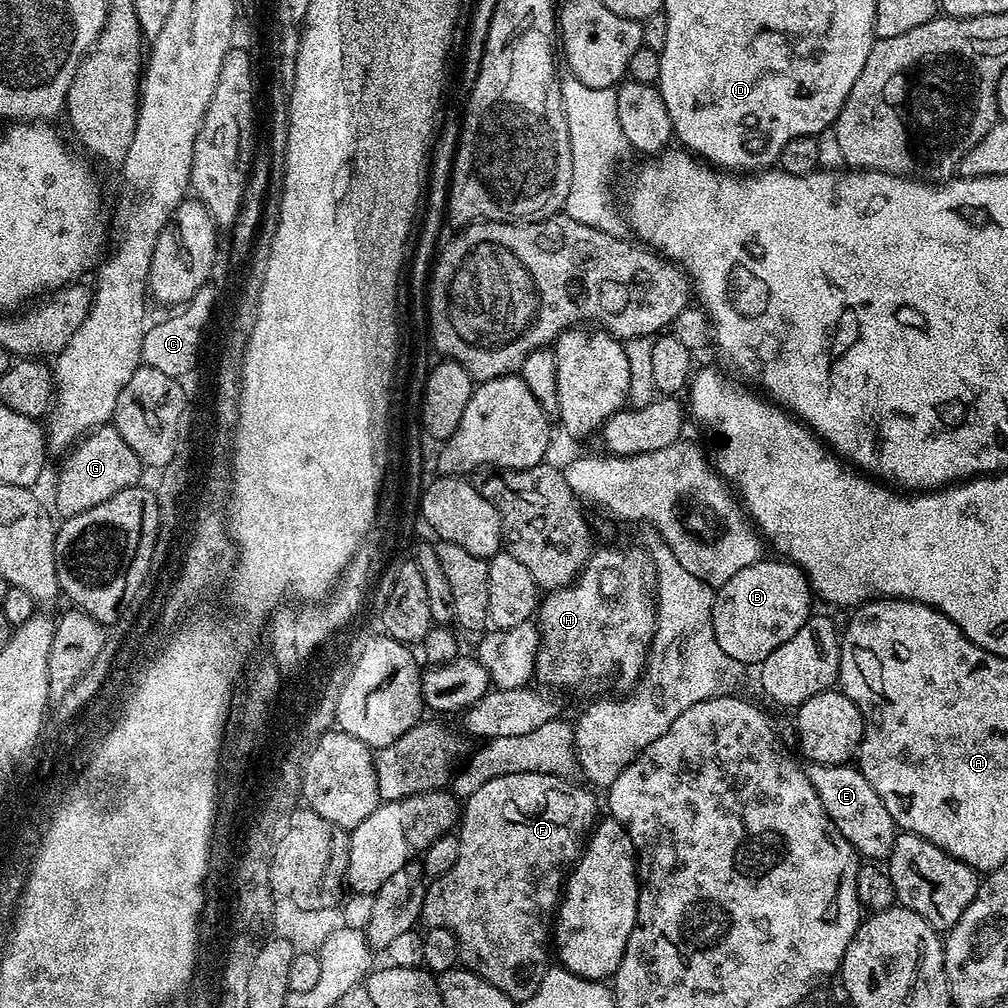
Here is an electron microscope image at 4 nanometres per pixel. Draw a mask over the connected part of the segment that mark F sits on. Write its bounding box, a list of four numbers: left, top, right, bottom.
[422,772,597,1002]

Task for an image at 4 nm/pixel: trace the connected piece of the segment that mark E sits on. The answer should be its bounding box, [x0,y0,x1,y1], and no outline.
[806,763,898,862]

